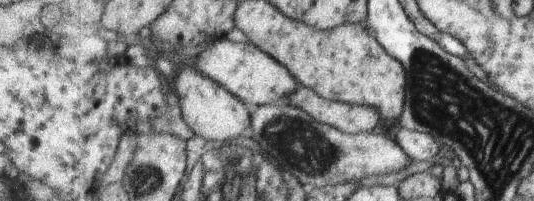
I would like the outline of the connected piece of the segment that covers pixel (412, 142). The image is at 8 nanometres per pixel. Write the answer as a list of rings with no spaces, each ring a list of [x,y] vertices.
[[[401,128],[397,132],[395,140],[413,160],[422,160],[422,162],[428,160],[430,162],[440,152],[440,144],[427,133]]]

